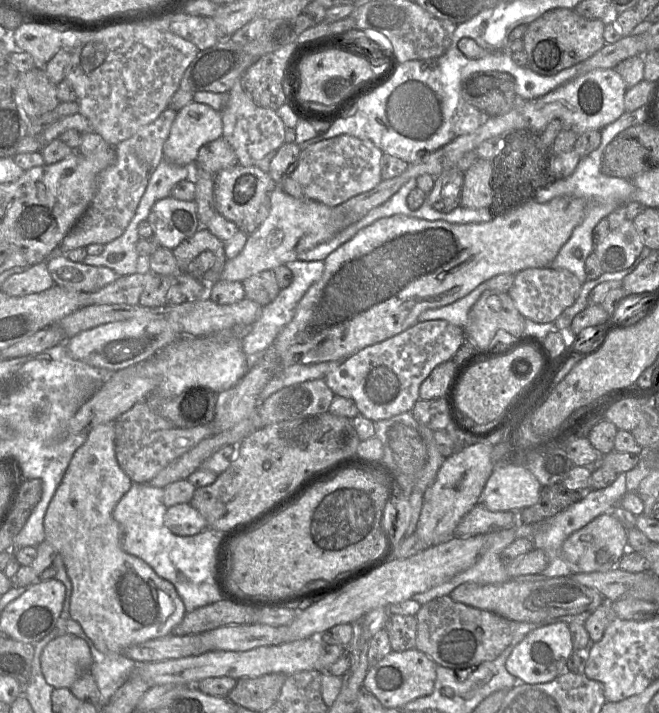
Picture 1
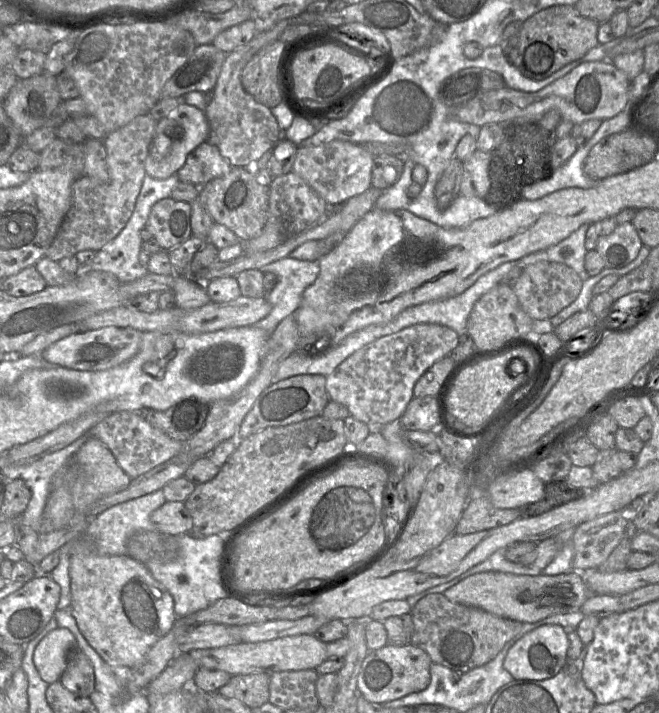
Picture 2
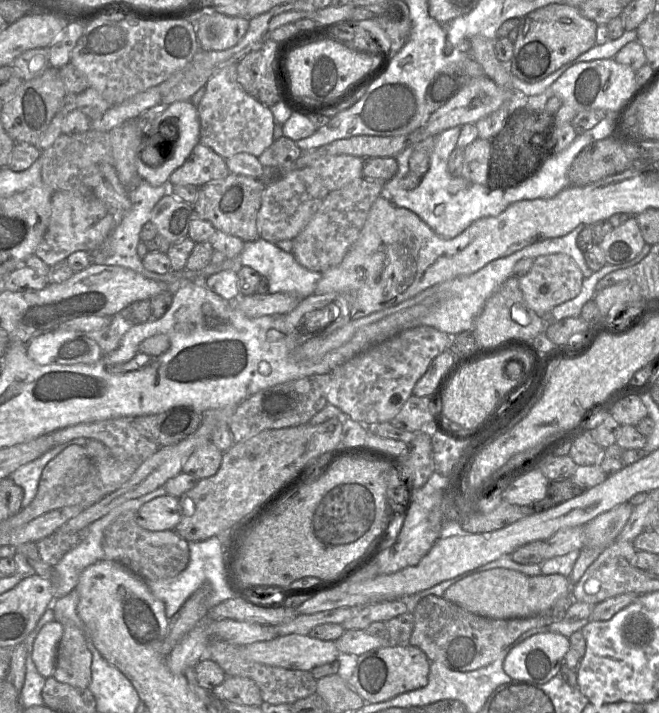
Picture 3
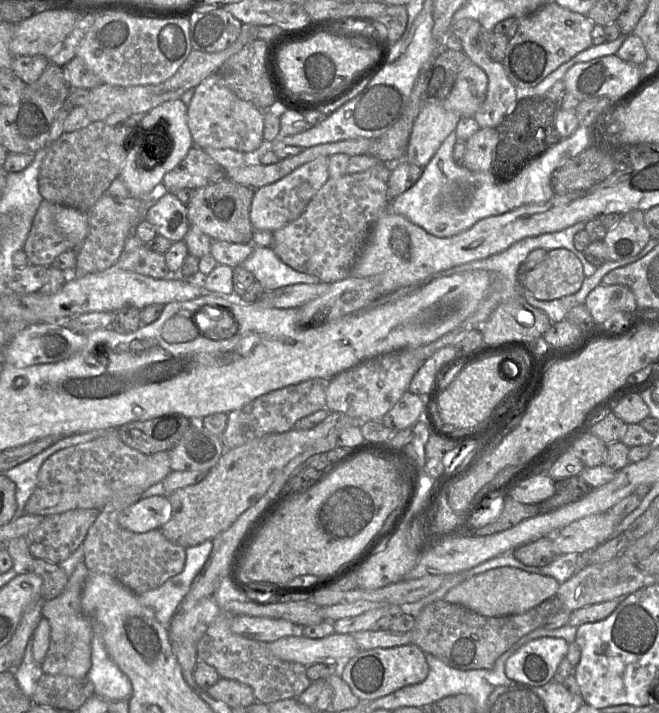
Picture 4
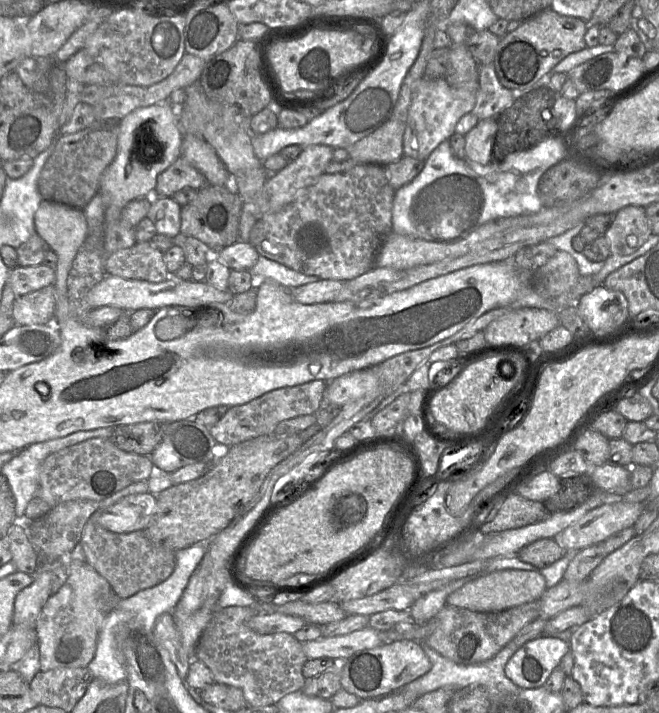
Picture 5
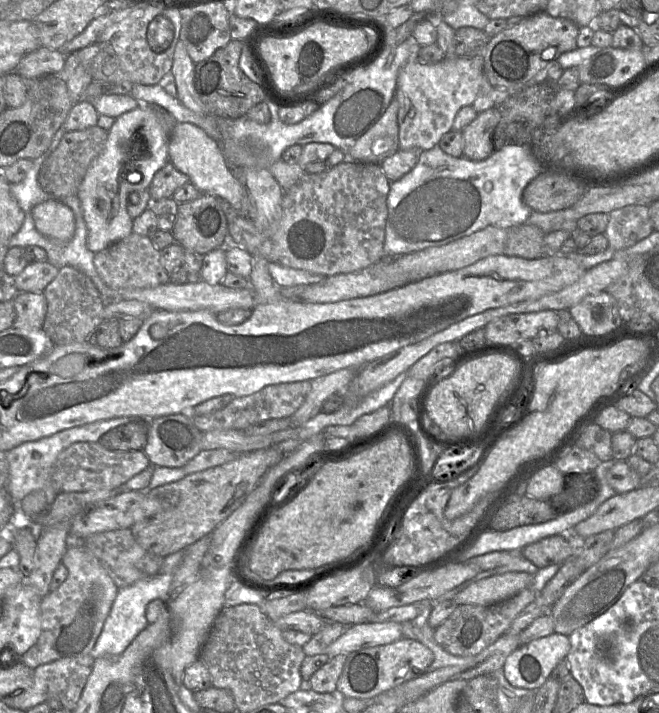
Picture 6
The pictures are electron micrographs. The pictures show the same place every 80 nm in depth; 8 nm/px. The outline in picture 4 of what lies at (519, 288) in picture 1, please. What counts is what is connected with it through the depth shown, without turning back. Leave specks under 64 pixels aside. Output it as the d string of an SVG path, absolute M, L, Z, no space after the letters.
M558 248L548 251L543 261L533 270L521 275L521 285L536 299L551 301L579 291L585 279L581 261L571 251Z

